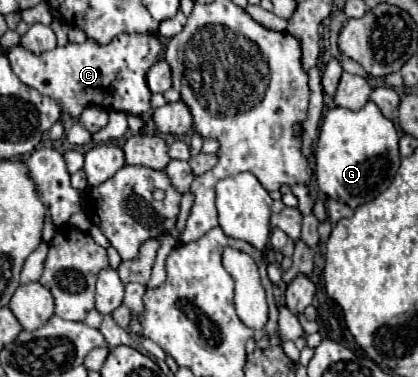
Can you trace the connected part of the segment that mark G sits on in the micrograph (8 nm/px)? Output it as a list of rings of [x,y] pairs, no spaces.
[[[367,102],[361,110],[333,108],[321,122],[319,142],[315,148],[315,182],[317,188],[329,198],[337,198],[351,208],[357,208],[383,190],[389,188],[393,176],[399,170],[399,134],[391,120],[379,114],[373,102]]]

